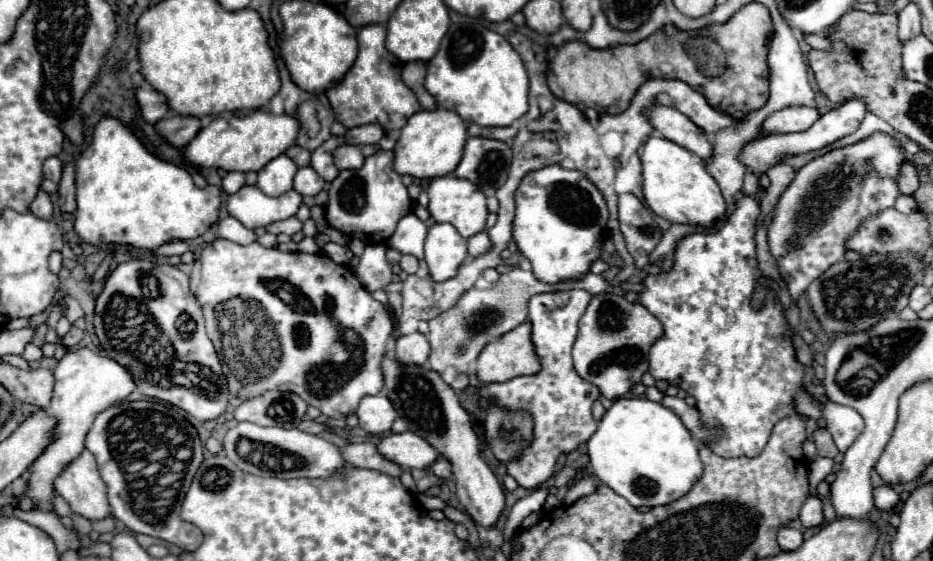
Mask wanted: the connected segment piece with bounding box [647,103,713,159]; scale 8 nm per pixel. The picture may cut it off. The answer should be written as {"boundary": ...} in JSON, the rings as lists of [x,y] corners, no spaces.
{"boundary":[[[653,103],[647,109],[647,113],[649,113],[649,121],[651,121],[653,129],[659,131],[665,139],[693,151],[701,159],[707,159],[713,153],[713,147],[705,139],[701,129],[691,119],[681,115],[677,109]]]}

